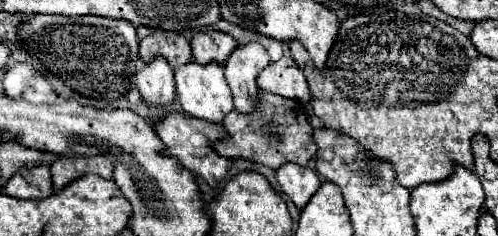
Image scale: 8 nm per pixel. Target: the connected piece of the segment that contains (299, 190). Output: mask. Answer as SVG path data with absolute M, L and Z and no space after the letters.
M287 163L277 169L277 183L281 191L301 209L307 205L311 195L321 187L317 173L309 167Z

